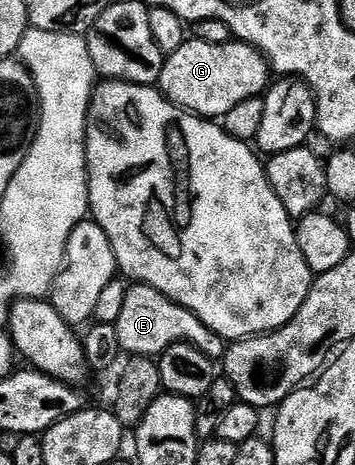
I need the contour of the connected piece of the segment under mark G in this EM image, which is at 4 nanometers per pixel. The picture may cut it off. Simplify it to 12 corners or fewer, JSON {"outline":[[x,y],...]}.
{"outline":[[187,39],[156,83],[177,108],[223,118],[272,80],[251,44]]}

